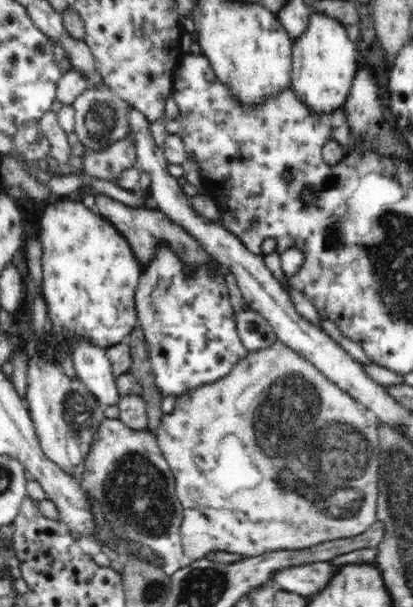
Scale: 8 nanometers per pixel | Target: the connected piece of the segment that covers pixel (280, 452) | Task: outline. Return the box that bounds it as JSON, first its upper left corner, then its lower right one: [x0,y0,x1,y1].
[155,341,383,560]

